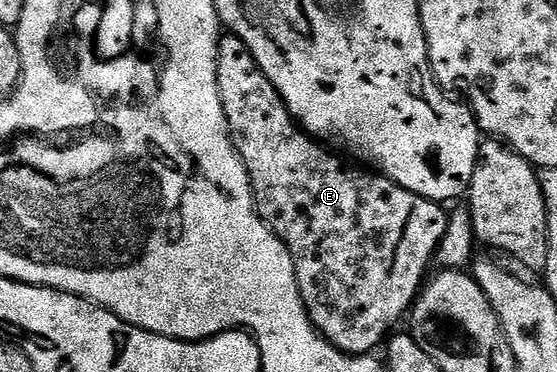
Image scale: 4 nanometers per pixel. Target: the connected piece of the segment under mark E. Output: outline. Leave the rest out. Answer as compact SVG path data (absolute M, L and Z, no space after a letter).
M226 33L217 45L217 83L219 84L219 96L223 104L223 112L227 116L229 134L233 138L233 146L237 150L238 156L243 160L245 170L249 174L249 183L253 189L253 200L257 204L257 211L264 220L267 229L280 242L284 242L291 252L291 260L295 264L295 272L297 273L299 292L311 324L336 350L341 350L345 354L354 356L372 355L374 353L373 349L377 345L380 347L394 333L395 327L393 325L401 317L402 321L410 313L413 303L416 302L418 294L421 293L423 283L427 278L425 269L428 268L429 262L431 266L431 263L434 261L443 236L447 232L449 214L446 207L442 203L432 202L426 198L420 198L417 194L407 192L399 184L395 184L380 173L370 172L368 169L358 168L348 161L345 161L345 163L340 162L337 158L332 158L325 151L328 149L320 141L314 140L293 121L293 118L289 115L289 109L283 104L283 100L275 88L275 84L271 84L271 80L267 80L267 76L259 68L259 64L255 60L255 56L251 56L247 44L243 44L243 40L239 40L234 34Z

